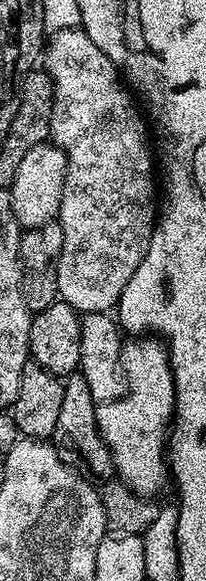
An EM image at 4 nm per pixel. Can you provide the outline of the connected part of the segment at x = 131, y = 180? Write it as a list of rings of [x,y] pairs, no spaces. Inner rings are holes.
[[[80,27],[58,29],[50,37],[53,38],[50,39],[49,46],[45,49],[45,62],[43,62],[45,72],[49,74],[50,79],[53,81],[53,106],[51,107],[49,136],[52,144],[65,152],[65,158],[67,159],[67,171],[63,183],[63,199],[55,218],[63,229],[63,251],[59,255],[59,263],[57,264],[57,296],[60,300],[67,302],[73,309],[76,309],[78,314],[81,315],[86,313],[109,313],[116,310],[117,301],[123,295],[123,287],[127,287],[127,279],[131,279],[131,275],[135,275],[135,267],[139,267],[139,263],[143,263],[143,255],[147,255],[147,247],[151,243],[153,227],[159,212],[159,189],[158,186],[157,189],[153,186],[155,153],[151,148],[151,133],[147,128],[147,121],[142,110],[135,104],[134,98],[131,96],[121,74],[113,66],[111,59],[107,59],[107,55],[103,55],[103,51],[99,51],[99,47],[95,47],[95,43],[91,43],[91,39],[84,29]]]

